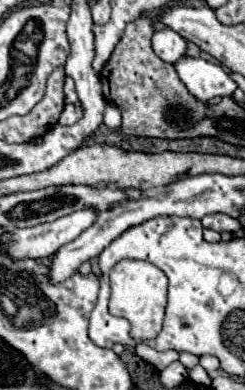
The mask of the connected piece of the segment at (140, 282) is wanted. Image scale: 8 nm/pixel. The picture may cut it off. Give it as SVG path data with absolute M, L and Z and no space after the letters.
M121 260L111 270L111 298L109 312L119 318L127 318L131 324L131 336L135 340L149 340L163 328L167 304L167 276L151 262Z

